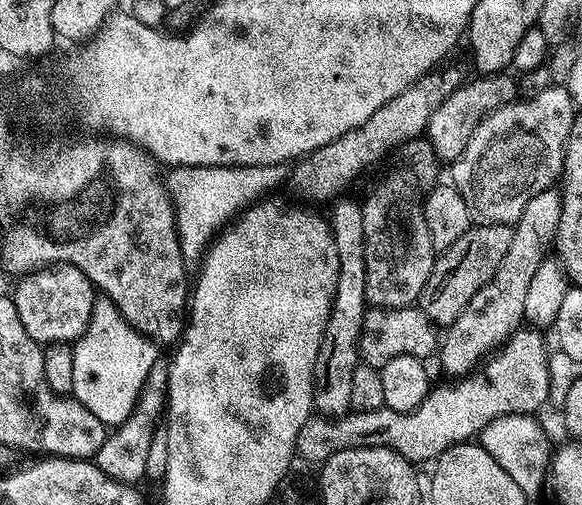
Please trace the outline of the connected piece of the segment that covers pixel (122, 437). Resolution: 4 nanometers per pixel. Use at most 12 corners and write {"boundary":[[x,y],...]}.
{"boundary":[[152,363],[128,419],[94,462],[110,478],[145,478],[165,414],[170,366]]}

